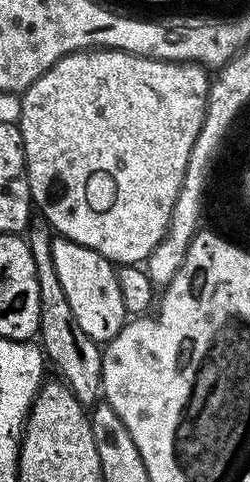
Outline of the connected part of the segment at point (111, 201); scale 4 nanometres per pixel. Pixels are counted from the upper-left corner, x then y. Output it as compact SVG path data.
M81 49L78 53L69 53L67 57L62 57L48 71L44 71L44 75L40 75L40 79L36 79L36 83L32 83L32 87L28 87L25 93L21 94L22 110L20 111L20 119L18 120L17 126L19 131L22 132L22 142L24 143L26 178L28 179L28 187L30 188L30 200L33 208L37 212L39 209L43 213L39 214L41 214L51 230L59 237L66 237L72 243L80 243L84 247L88 247L92 251L104 255L104 259L113 261L115 266L141 266L146 258L152 255L152 251L158 246L160 239L164 239L164 235L168 231L172 207L176 203L176 195L184 183L184 171L188 167L188 155L192 155L192 143L196 143L196 135L200 135L200 127L204 123L206 100L209 98L211 80L211 74L203 66L195 65L189 61L161 61L160 59L152 59L151 57L141 57L135 53L125 53L119 49Z

